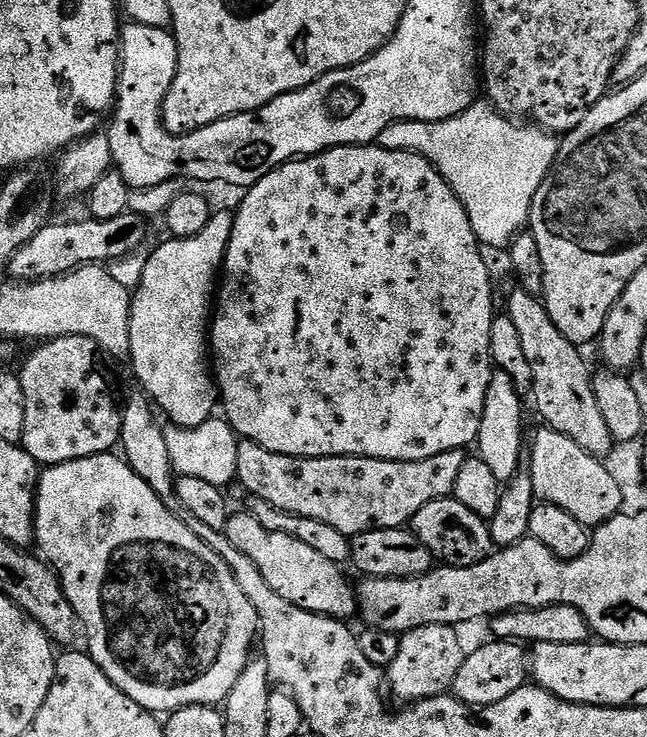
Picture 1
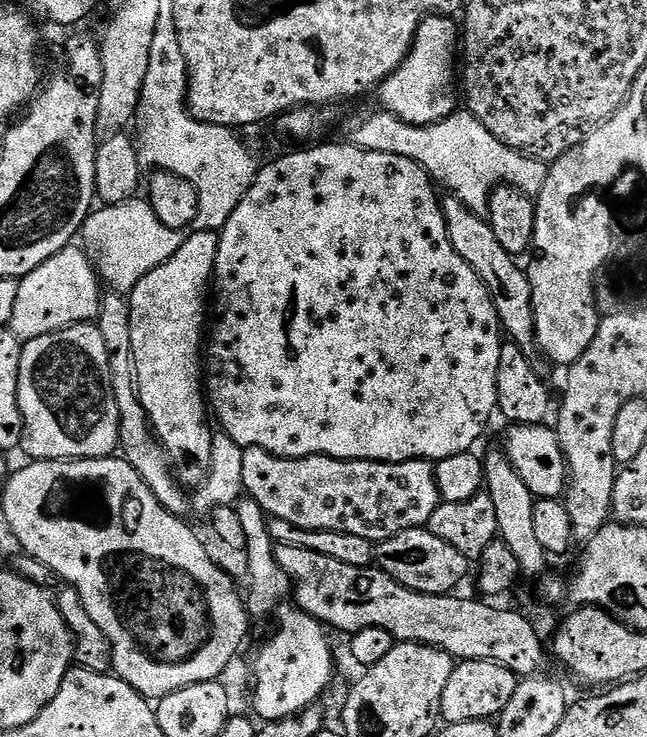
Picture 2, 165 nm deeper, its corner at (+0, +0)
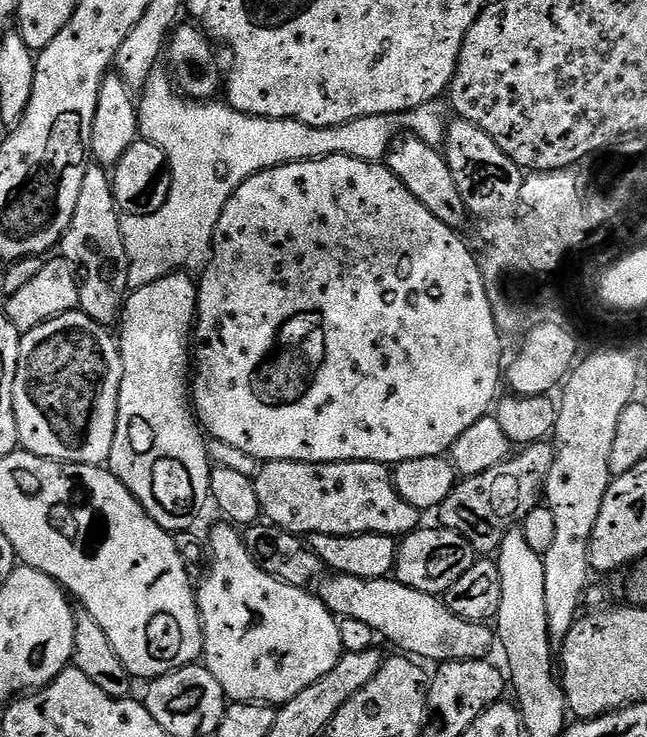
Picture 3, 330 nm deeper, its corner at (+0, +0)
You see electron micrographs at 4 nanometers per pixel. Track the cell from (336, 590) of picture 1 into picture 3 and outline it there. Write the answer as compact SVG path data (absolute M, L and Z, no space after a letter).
M339 574L329 577L329 580L324 578L319 581L318 595L332 615L366 622L366 626L375 630L377 637L384 639L385 636L409 657L435 662L483 660L491 657L492 648L494 652L493 629L487 623L479 624L458 618L458 614L454 614L454 610L450 610L450 606L439 595L414 590L395 578L363 580Z

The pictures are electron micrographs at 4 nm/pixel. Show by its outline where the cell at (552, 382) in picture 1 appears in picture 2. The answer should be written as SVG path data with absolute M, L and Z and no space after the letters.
M448 194L440 205L446 218L446 230L454 250L478 274L478 278L487 288L494 302L494 310L500 319L500 327L511 343L517 344L529 358L537 355L536 331L534 330L534 310L532 309L532 291L528 273L517 257L506 254L506 249L498 243L494 230L488 225L481 213L470 210L457 196Z

